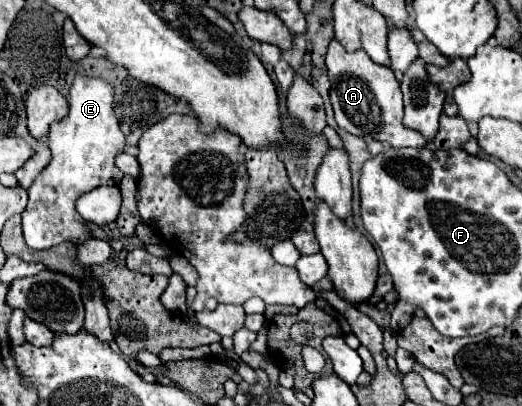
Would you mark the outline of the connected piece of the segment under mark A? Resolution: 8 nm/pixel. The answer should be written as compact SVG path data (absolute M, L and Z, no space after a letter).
M337 40L331 42L325 62L331 78L331 104L339 128L347 130L349 134L361 136L365 140L379 140L393 148L427 146L427 140L423 140L419 132L403 126L403 98L399 82L391 72L391 68L375 64L363 50L357 52L343 50Z

